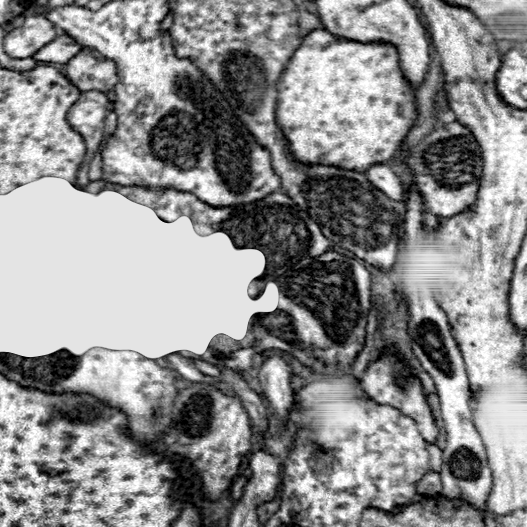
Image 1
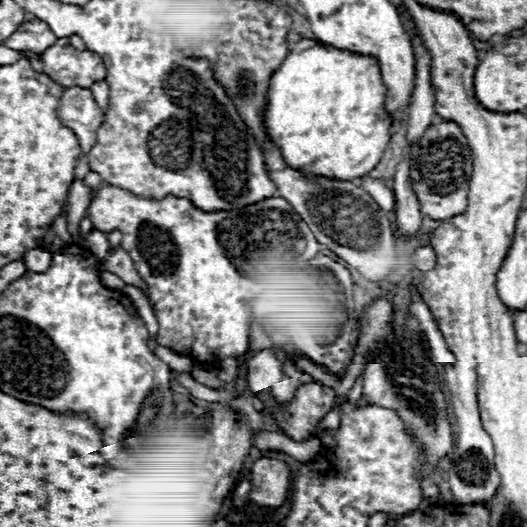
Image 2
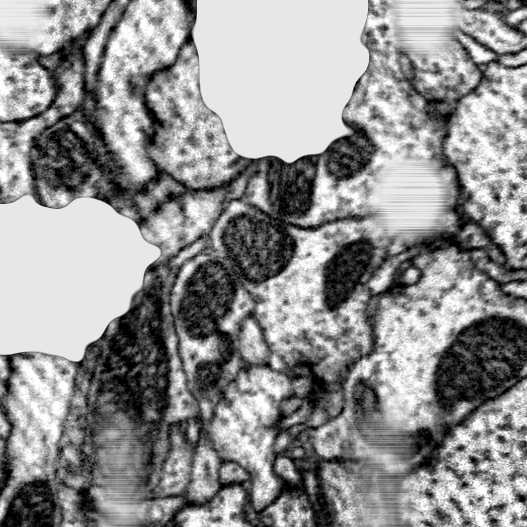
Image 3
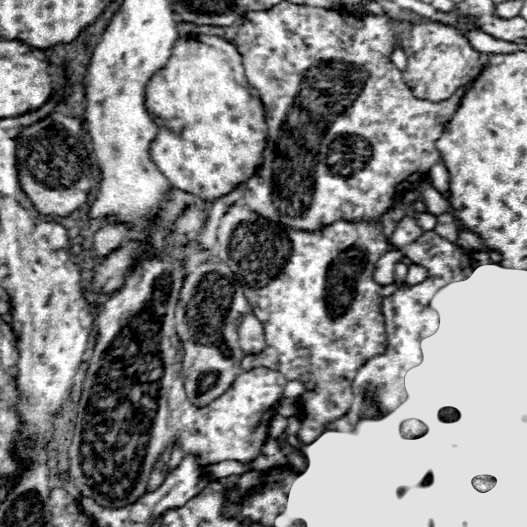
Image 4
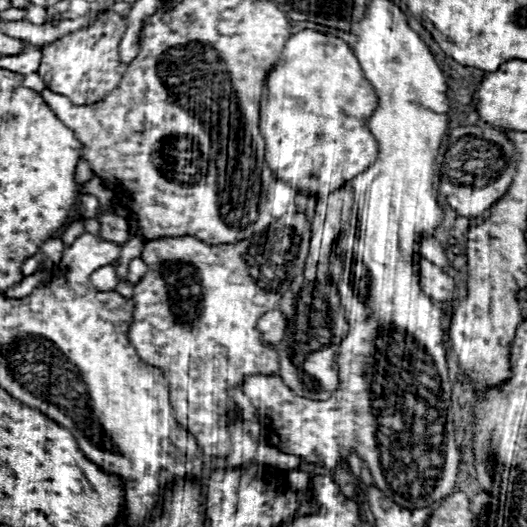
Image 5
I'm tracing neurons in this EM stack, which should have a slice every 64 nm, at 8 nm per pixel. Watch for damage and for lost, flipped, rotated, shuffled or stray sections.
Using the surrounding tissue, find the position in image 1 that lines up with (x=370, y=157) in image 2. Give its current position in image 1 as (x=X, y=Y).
(x=381, y=152)

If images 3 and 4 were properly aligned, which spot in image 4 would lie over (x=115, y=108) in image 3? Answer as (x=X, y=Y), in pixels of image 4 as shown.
(x=110, y=104)

